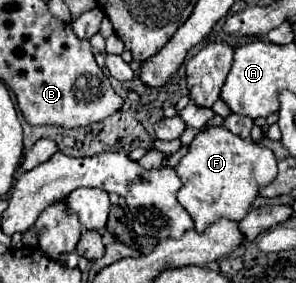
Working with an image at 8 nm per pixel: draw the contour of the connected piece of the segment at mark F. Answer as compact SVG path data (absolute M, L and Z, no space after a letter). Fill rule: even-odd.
M207 126L193 138L193 142L189 144L189 152L181 158L175 172L183 182L181 190L177 192L177 200L191 214L191 218L195 222L195 230L203 232L209 224L213 224L221 218L237 220L237 222L243 220L247 216L253 200L257 198L259 190L269 186L275 180L277 160L269 148L259 146L251 138L241 138L241 136L233 134L231 130L227 130L225 126Z

